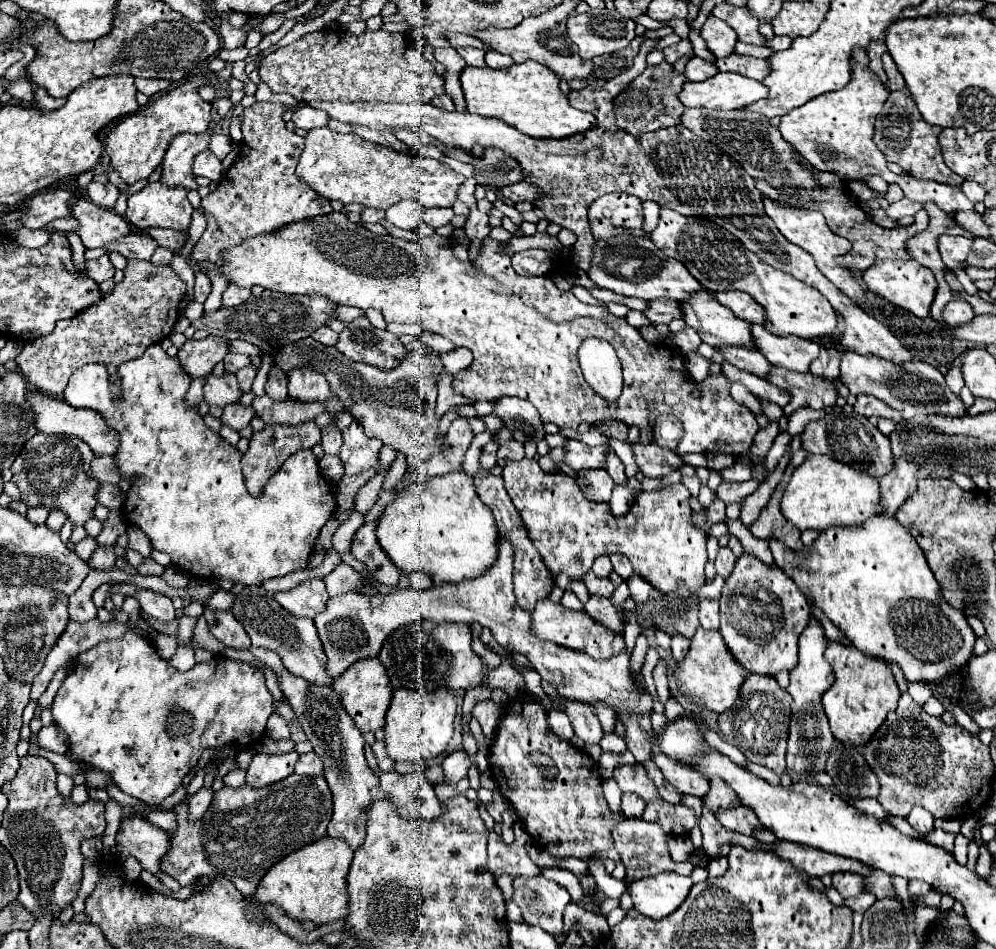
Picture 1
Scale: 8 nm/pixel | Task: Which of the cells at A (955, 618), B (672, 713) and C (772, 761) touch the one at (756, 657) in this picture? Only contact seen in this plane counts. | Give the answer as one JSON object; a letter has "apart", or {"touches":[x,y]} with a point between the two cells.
{"A":{"touches":[791,579]},"B":"apart","C":{"touches":[761,675]}}

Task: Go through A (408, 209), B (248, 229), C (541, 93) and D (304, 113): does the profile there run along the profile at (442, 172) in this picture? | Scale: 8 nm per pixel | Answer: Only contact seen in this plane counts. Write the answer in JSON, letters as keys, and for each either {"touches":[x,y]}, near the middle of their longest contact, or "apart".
{"A":{"touches":[409,199]},"B":{"touches":[306,181]},"C":"apart","D":{"touches":[318,128]}}

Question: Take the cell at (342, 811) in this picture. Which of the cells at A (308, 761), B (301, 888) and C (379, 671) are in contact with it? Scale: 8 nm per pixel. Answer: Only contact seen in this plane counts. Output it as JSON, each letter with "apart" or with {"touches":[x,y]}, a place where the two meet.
{"A":{"touches":[321,761]},"B":{"touches":[341,839]},"C":{"touches":[345,710]}}

